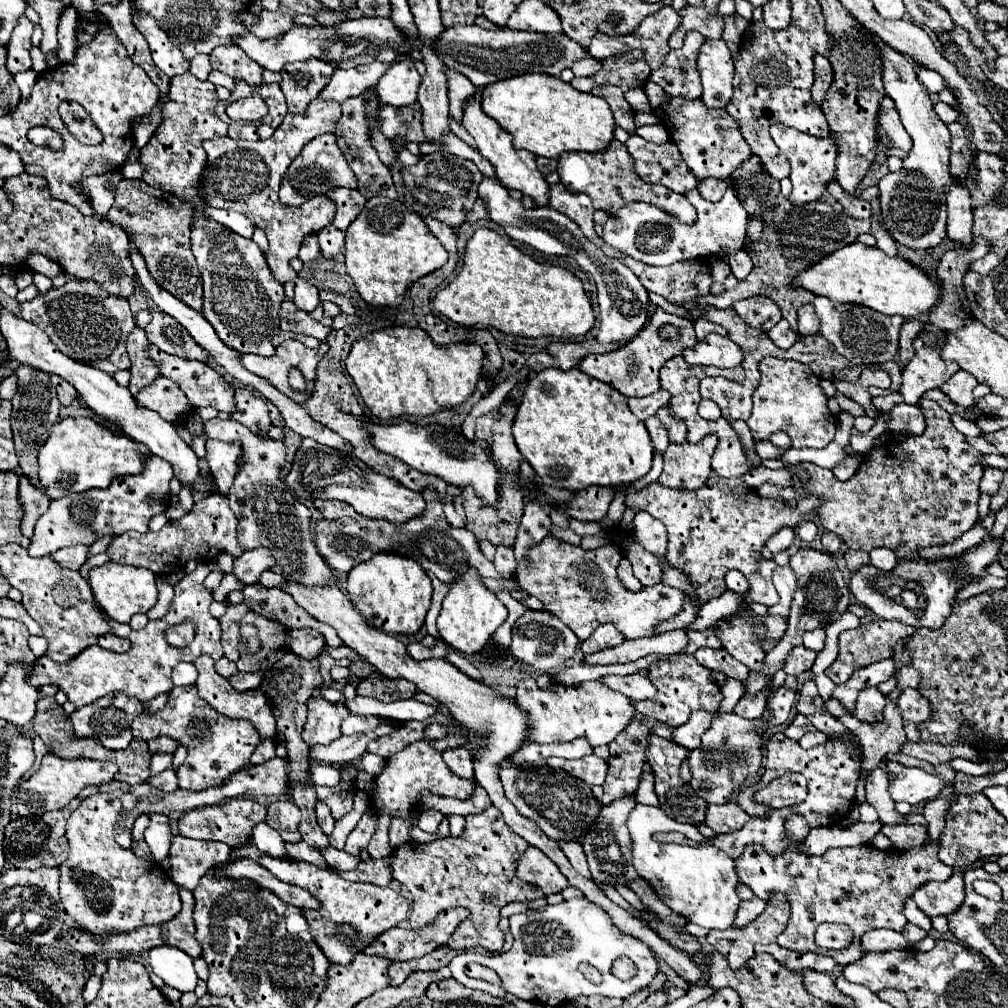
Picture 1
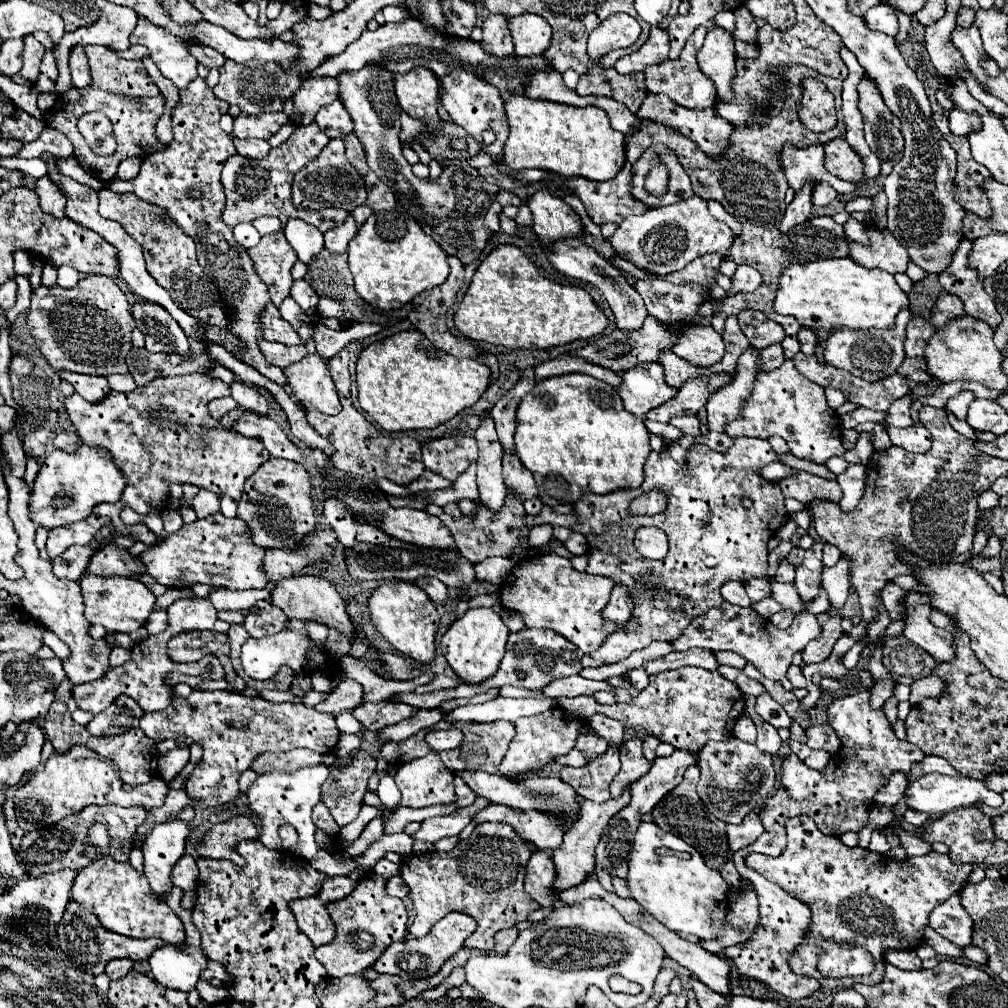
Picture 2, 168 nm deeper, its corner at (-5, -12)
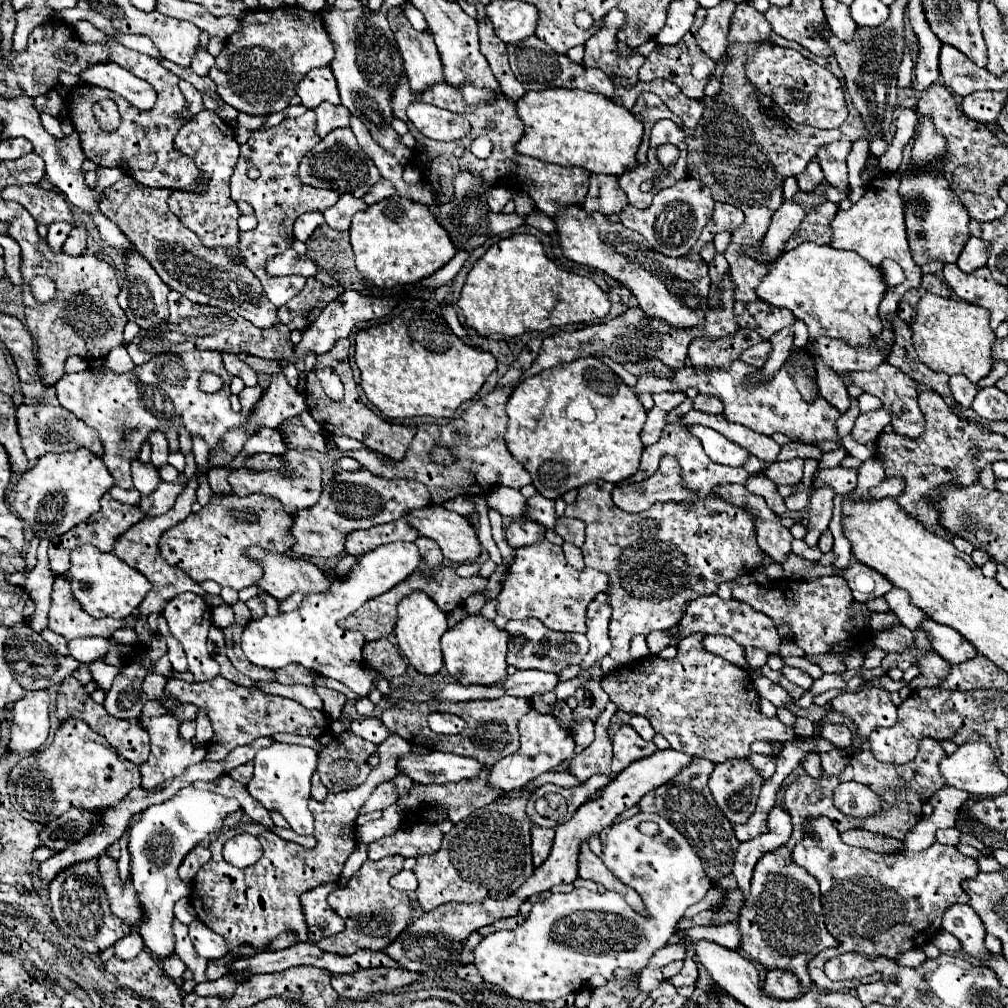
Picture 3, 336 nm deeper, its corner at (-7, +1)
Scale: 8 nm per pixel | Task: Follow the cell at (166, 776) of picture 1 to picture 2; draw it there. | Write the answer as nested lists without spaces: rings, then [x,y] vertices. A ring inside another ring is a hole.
[[[72,746],[70,752],[58,754],[54,752],[42,770],[34,772],[32,778],[16,790],[16,818],[24,832],[38,830],[50,824],[60,822],[62,818],[80,812],[90,804],[118,804],[118,806],[144,806],[144,808],[158,808],[164,804],[168,796],[168,784],[162,778],[154,778],[148,784],[138,788],[126,786],[114,770],[114,764],[106,758],[98,756],[86,746]]]

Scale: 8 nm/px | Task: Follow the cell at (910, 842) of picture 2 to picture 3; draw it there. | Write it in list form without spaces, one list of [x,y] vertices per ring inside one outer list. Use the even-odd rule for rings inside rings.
[[[942,829],[936,833],[936,841],[944,843],[944,845],[958,845],[958,829]]]

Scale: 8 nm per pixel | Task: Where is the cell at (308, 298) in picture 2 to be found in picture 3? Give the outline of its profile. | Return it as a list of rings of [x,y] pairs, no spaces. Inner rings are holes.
[[[292,247],[286,249],[280,255],[274,255],[264,263],[264,269],[272,277],[280,275],[302,275],[302,277],[312,277],[316,273],[314,261],[310,261],[306,255],[298,255]]]

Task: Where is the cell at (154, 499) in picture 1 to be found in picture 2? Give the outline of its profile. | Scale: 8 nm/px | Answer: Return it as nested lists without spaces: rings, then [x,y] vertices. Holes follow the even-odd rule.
[[[188,374],[188,376],[160,378],[160,380],[150,382],[146,388],[136,388],[134,392],[128,392],[128,394],[110,392],[110,400],[104,400],[102,404],[86,404],[86,400],[82,400],[82,396],[78,396],[78,394],[66,398],[66,412],[68,412],[72,424],[76,426],[80,440],[86,444],[96,444],[96,446],[106,448],[114,456],[114,462],[126,472],[128,484],[122,498],[116,504],[98,504],[98,506],[94,506],[92,514],[86,520],[50,530],[50,536],[46,542],[50,560],[54,560],[60,552],[64,552],[66,548],[70,548],[74,544],[90,546],[96,540],[96,534],[100,532],[100,528],[104,528],[104,526],[112,526],[116,536],[130,536],[136,542],[144,542],[144,544],[152,546],[156,542],[156,534],[146,524],[134,524],[134,526],[122,524],[120,510],[126,504],[132,510],[136,510],[140,516],[146,516],[152,510],[158,510],[158,512],[166,510],[168,500],[170,500],[170,490],[168,490],[170,484],[194,484],[199,488],[214,490],[222,502],[220,512],[228,518],[234,518],[236,504],[242,496],[246,478],[250,474],[254,474],[256,468],[266,458],[270,458],[270,454],[266,452],[266,448],[262,448],[262,444],[258,444],[258,440],[246,440],[244,436],[238,436],[238,432],[226,430],[220,422],[216,422],[210,416],[208,402],[214,398],[222,398],[222,396],[228,396],[228,386],[222,380],[214,380],[204,374]]]

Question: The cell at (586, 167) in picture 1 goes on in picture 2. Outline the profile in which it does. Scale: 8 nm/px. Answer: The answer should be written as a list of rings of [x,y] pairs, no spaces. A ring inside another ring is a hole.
[[[626,160],[622,170],[612,178],[612,180],[606,180],[606,182],[592,182],[588,178],[582,178],[582,176],[572,176],[572,178],[566,178],[566,186],[572,194],[576,194],[588,216],[592,218],[594,224],[606,224],[606,222],[614,222],[614,224],[620,224],[622,220],[626,220],[628,216],[632,214],[644,214],[650,210],[648,204],[636,200],[632,194],[630,194],[630,184],[632,184],[632,164]]]

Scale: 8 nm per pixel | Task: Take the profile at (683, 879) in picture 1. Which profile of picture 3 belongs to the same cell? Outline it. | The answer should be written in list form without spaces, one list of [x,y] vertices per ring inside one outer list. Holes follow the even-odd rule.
[[[638,813],[628,821],[614,823],[604,841],[604,849],[600,855],[602,863],[628,887],[632,887],[644,901],[644,907],[648,909],[648,917],[636,913],[620,895],[614,893],[592,893],[586,889],[572,889],[570,893],[558,893],[548,899],[542,899],[532,905],[532,911],[528,913],[528,919],[524,925],[512,929],[512,931],[496,931],[480,941],[480,945],[474,949],[474,965],[482,973],[486,983],[498,985],[504,989],[510,997],[522,999],[522,1001],[554,1001],[558,997],[564,997],[568,993],[578,991],[594,973],[610,979],[614,969],[624,967],[634,973],[640,973],[648,959],[668,943],[668,939],[676,931],[678,919],[684,915],[684,911],[698,903],[706,891],[712,887],[710,879],[704,875],[704,867],[698,859],[698,855],[692,851],[688,841],[660,815],[656,813]],[[642,821],[656,821],[660,825],[660,833],[656,837],[642,835],[638,831],[638,825]],[[668,841],[674,843],[674,847],[668,845]]]

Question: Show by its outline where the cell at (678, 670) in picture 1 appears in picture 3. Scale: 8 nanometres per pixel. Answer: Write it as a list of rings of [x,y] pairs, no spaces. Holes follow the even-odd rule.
[[[702,633],[680,639],[674,659],[648,655],[642,661],[618,667],[602,677],[602,689],[618,709],[644,715],[654,731],[668,739],[672,749],[692,757],[724,763],[728,759],[748,757],[750,745],[756,739],[792,741],[796,737],[794,729],[776,717],[768,719],[760,713],[760,697],[748,671],[706,651],[702,639]]]

